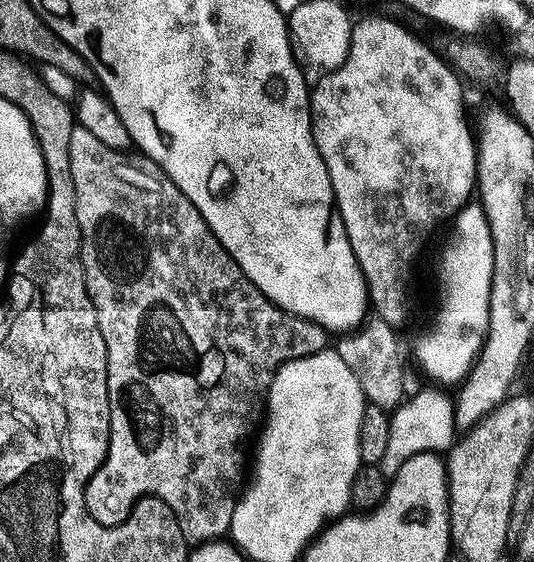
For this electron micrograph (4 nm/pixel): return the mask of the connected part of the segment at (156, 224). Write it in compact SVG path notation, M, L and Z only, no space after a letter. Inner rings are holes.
M79 125L70 139L70 172L74 172L74 192L78 196L78 228L82 228L80 259L84 265L84 279L88 285L90 300L98 312L98 328L102 328L102 336L108 349L108 399L112 413L110 416L112 443L108 449L108 458L86 488L84 499L88 515L98 524L114 528L123 524L132 515L132 510L139 504L141 498L157 498L178 516L178 524L189 543L203 544L227 539L231 535L236 505L241 500L242 491L246 486L245 478L250 470L248 449L251 446L253 449L254 439L265 421L268 396L272 392L274 380L286 364L325 353L329 349L329 331L321 328L317 322L300 318L297 314L287 314L281 306L275 306L249 280L246 272L242 272L242 268L232 259L230 252L226 252L218 236L214 236L214 232L206 224L202 212L198 212L192 201L173 182L165 178L163 173L151 174L150 171L135 166L125 151L106 148L102 140L97 140L91 132L86 132L86 128Z

